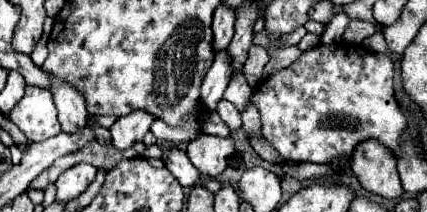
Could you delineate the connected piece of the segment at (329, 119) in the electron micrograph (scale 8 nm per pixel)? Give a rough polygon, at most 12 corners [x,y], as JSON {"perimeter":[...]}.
{"perimeter":[[317,45],[251,101],[285,161],[401,157],[393,61]]}

